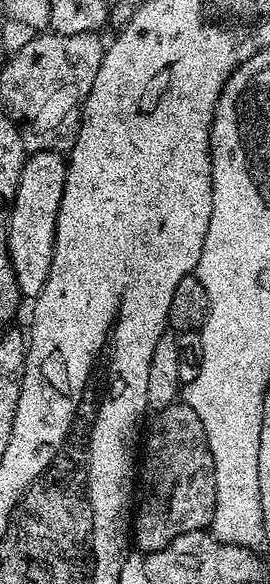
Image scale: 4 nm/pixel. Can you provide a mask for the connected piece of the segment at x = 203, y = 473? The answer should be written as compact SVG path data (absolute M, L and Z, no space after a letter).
M177 401L155 412L154 418L144 443L144 468L138 471L138 483L144 486L144 496L141 499L139 496L130 524L135 550L141 553L162 549L170 545L174 537L211 528L216 508L214 457L198 413L194 413L188 403Z

